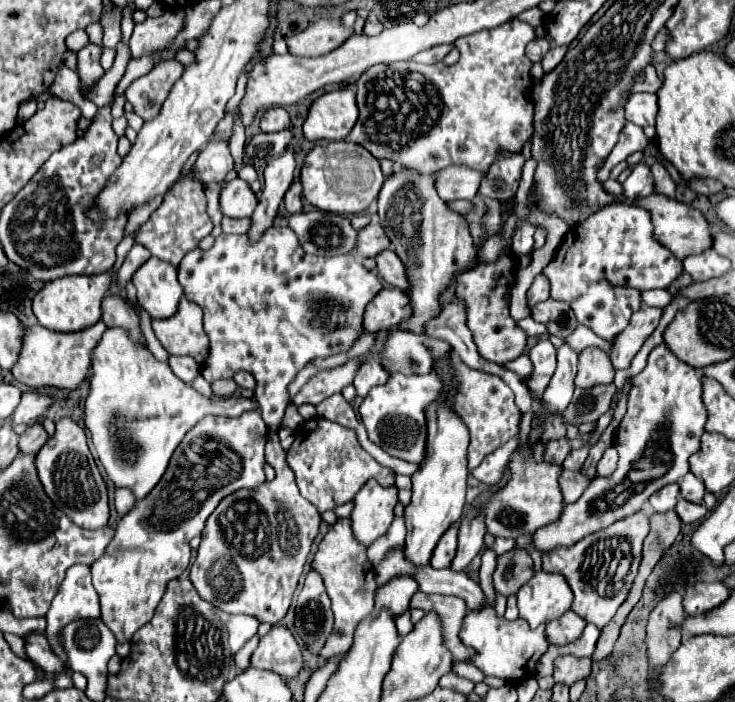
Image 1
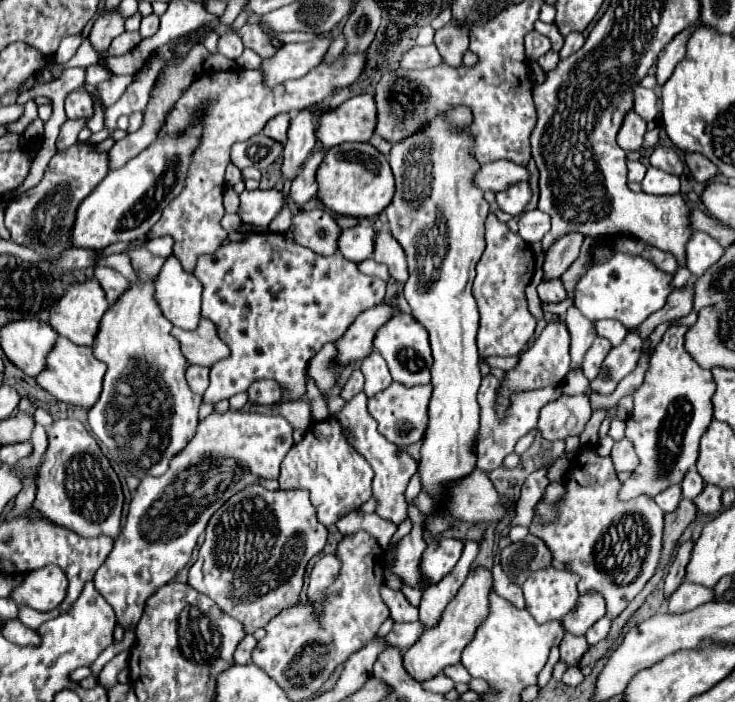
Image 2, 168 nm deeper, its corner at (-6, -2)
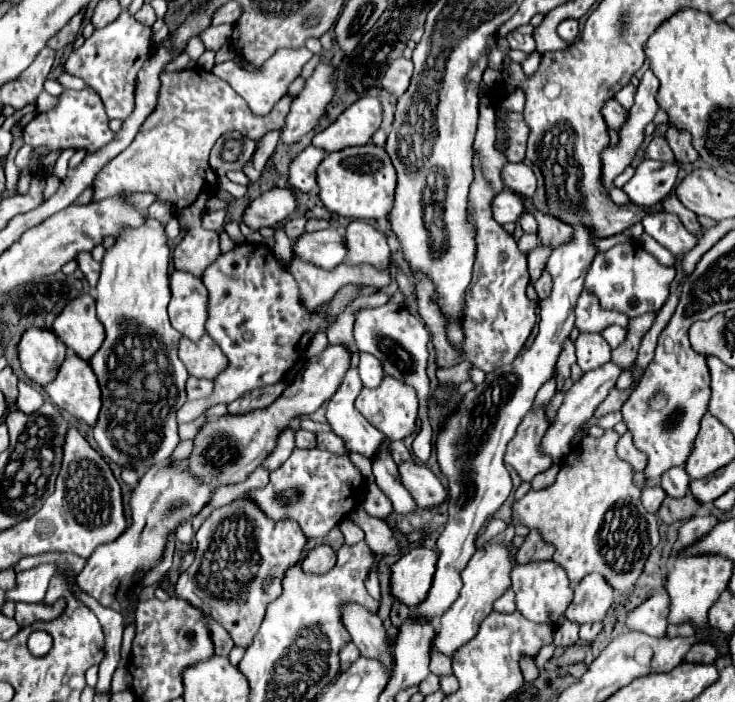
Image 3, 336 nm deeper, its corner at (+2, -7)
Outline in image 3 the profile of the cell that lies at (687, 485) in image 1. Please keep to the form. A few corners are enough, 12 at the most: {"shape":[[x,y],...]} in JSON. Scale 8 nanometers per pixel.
{"shape":[[672,467],[662,475],[662,489],[670,497],[684,497],[690,477],[684,467]]}

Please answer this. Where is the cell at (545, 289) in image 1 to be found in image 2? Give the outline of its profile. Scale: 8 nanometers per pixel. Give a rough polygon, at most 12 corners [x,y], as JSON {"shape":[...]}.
{"shape":[[578,232],[556,240],[546,252],[544,276],[562,278],[582,248]]}

